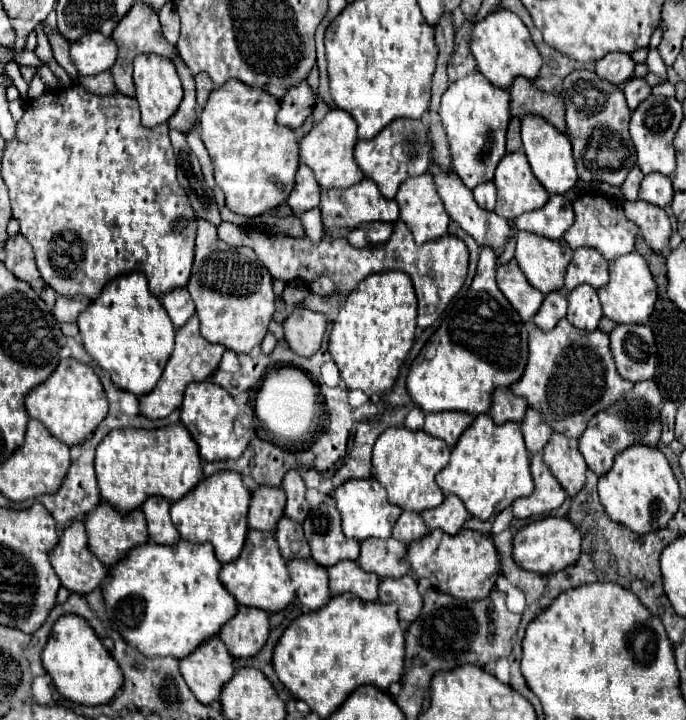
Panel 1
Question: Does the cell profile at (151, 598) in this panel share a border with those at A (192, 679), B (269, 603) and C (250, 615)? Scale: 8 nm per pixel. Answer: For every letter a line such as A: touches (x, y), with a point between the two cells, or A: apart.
A: touches (198, 647)
B: touches (225, 587)
C: touches (228, 620)

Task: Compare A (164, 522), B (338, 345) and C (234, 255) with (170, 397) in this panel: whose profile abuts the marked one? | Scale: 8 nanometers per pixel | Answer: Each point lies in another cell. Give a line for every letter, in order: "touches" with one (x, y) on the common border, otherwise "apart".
A: apart
B: apart
C: touches (205, 337)

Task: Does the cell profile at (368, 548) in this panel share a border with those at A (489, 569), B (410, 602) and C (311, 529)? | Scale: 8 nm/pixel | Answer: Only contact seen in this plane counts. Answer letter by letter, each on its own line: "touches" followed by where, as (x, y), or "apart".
A: touches (407, 559)
B: touches (396, 577)
C: touches (359, 551)

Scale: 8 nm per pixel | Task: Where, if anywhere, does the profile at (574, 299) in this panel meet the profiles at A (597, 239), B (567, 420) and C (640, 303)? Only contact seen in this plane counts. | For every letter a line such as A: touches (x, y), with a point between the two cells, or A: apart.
A: apart
B: touches (579, 327)
C: touches (600, 303)

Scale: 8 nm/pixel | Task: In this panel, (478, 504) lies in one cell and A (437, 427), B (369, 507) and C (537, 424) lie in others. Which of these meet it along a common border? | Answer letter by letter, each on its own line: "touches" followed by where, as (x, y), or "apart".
A: touches (462, 432)
B: apart
C: touches (523, 440)

